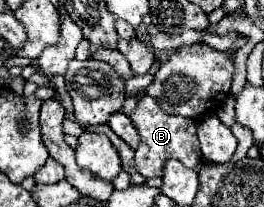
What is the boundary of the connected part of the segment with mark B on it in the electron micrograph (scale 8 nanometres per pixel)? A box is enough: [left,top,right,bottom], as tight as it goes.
[129,96,201,178]

